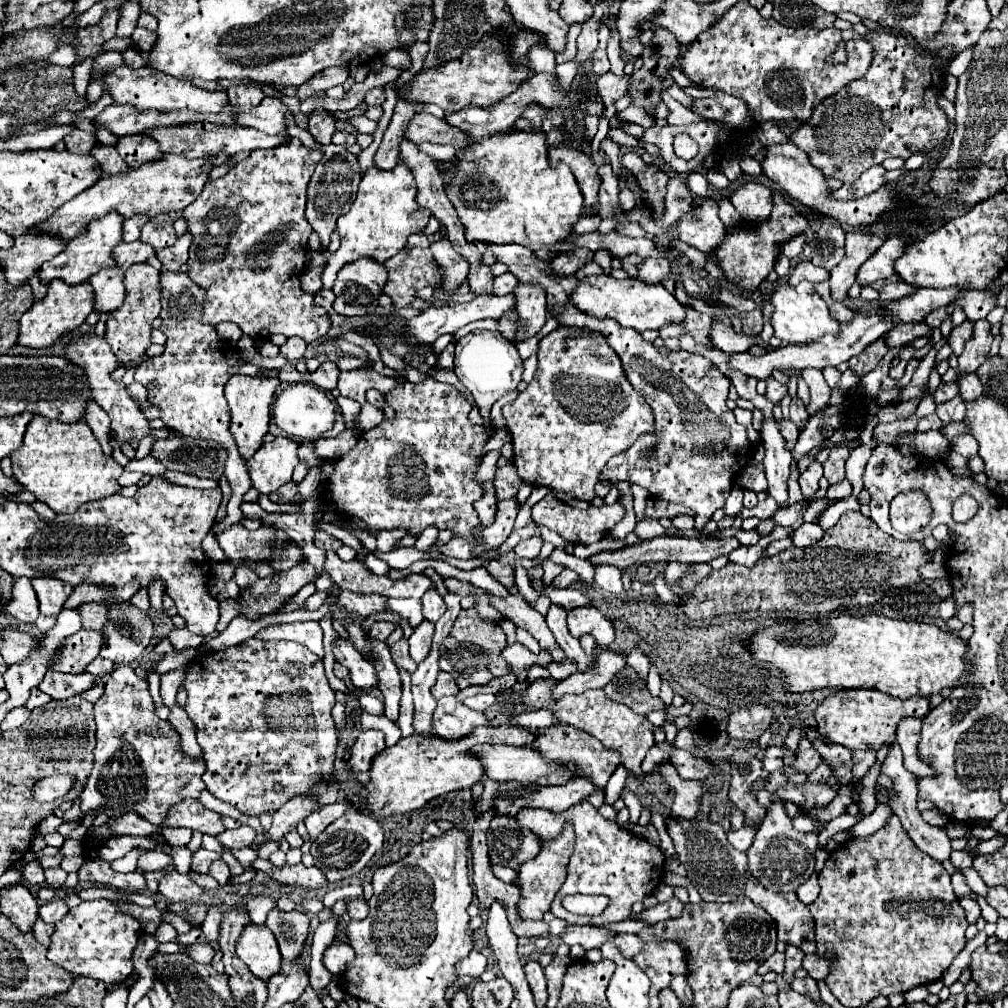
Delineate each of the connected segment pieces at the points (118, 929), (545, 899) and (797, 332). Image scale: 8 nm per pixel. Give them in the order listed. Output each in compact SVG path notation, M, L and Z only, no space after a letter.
M106 899L84 901L72 907L62 921L56 923L52 935L52 945L48 947L48 959L70 971L74 977L94 977L104 983L118 983L132 973L132 951L140 939L140 923L116 911L116 907Z
M566 825L566 829L562 831L562 835L554 841L550 841L548 845L542 845L538 857L534 861L526 861L520 871L520 899L518 899L518 913L522 919L542 919L542 915L550 909L552 899L556 897L558 889L562 887L564 879L566 879L566 861L570 857L574 849L574 829L572 825Z
M802 281L796 287L792 285L778 285L770 297L774 309L772 315L772 327L774 335L782 343L806 343L806 341L816 341L818 337L824 337L826 333L838 335L840 323L830 315L828 305L822 301L822 297L814 291L812 283Z

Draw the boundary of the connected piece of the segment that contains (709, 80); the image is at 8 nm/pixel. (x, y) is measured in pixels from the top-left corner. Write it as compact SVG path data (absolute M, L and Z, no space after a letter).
M748 1L742 3L730 7L716 25L700 33L682 53L680 65L692 81L744 99L754 123L806 121L818 101L866 73L872 61L872 45L862 37L846 41L848 61L830 65L828 57L842 43L836 27L822 31L786 27L772 17L764 19L758 9L746 5Z

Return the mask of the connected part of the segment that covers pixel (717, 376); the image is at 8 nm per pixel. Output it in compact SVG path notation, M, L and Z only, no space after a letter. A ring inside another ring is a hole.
M484 245L496 255L496 261L508 265L510 273L522 281L534 281L546 289L548 307L554 311L554 319L560 325L594 329L602 333L608 345L618 353L632 387L646 399L656 417L654 435L642 437L628 451L612 457L602 469L600 479L612 483L624 479L628 483L642 485L652 497L680 503L692 509L696 527L704 527L716 509L724 507L732 479L752 459L754 447L748 443L746 429L736 423L734 413L726 407L730 379L712 367L712 363L696 353L670 351L666 347L654 347L644 341L642 335L630 327L620 327L614 319L598 319L582 313L568 299L578 285L576 277L556 277L550 273L546 261L540 261L530 249L522 245ZM648 445L656 445L652 455Z

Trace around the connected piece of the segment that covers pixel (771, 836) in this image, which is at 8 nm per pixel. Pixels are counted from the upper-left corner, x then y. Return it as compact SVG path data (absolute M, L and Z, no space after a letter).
M774 801L768 809L752 847L746 851L748 855L748 871L756 877L766 889L774 891L796 891L814 871L814 853L818 845L818 833L800 833L794 831L790 817L782 801Z

